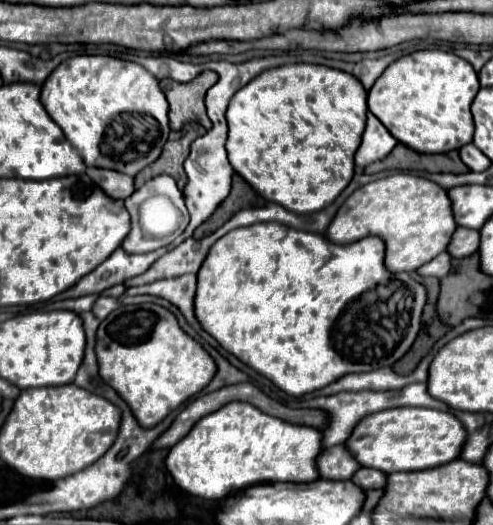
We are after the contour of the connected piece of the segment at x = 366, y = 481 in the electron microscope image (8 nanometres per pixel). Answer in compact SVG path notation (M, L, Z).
M361 467L361 469L355 473L353 481L355 481L359 487L363 487L365 491L367 491L367 489L385 489L385 485L387 485L387 473L379 471L379 469Z

